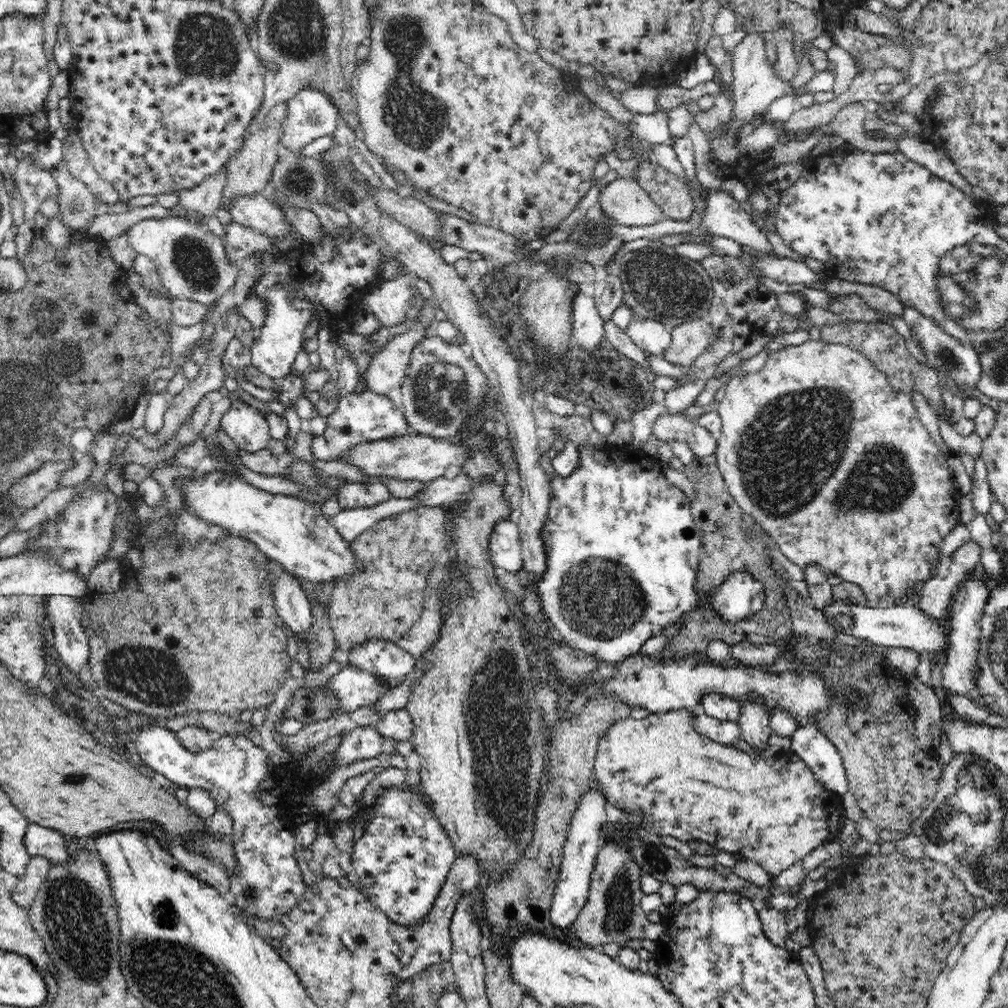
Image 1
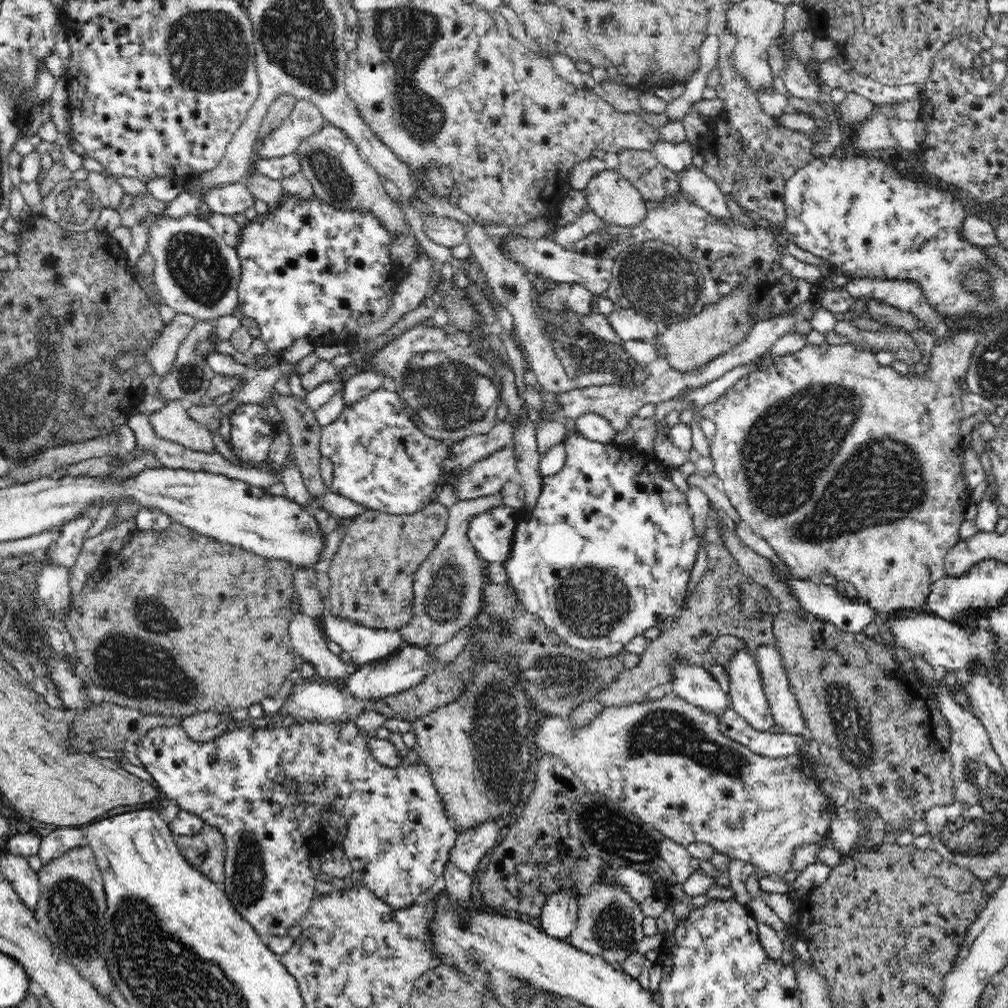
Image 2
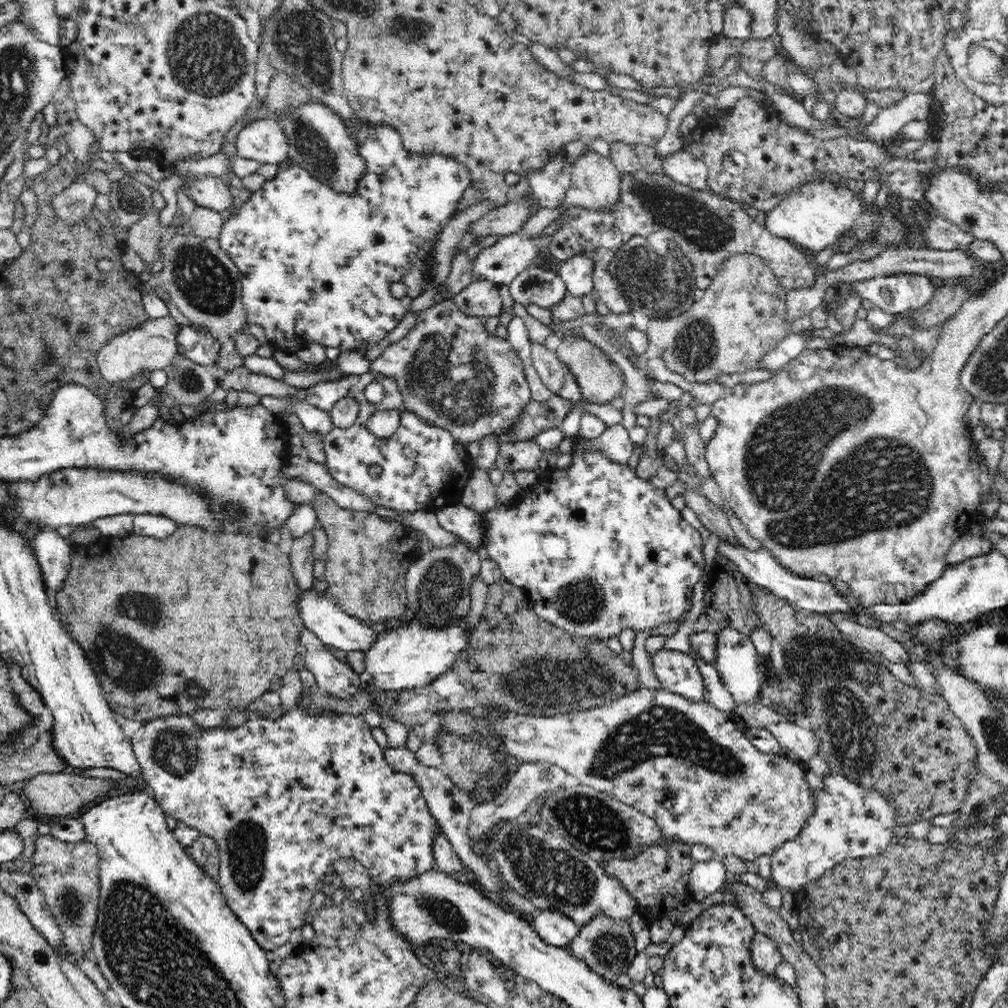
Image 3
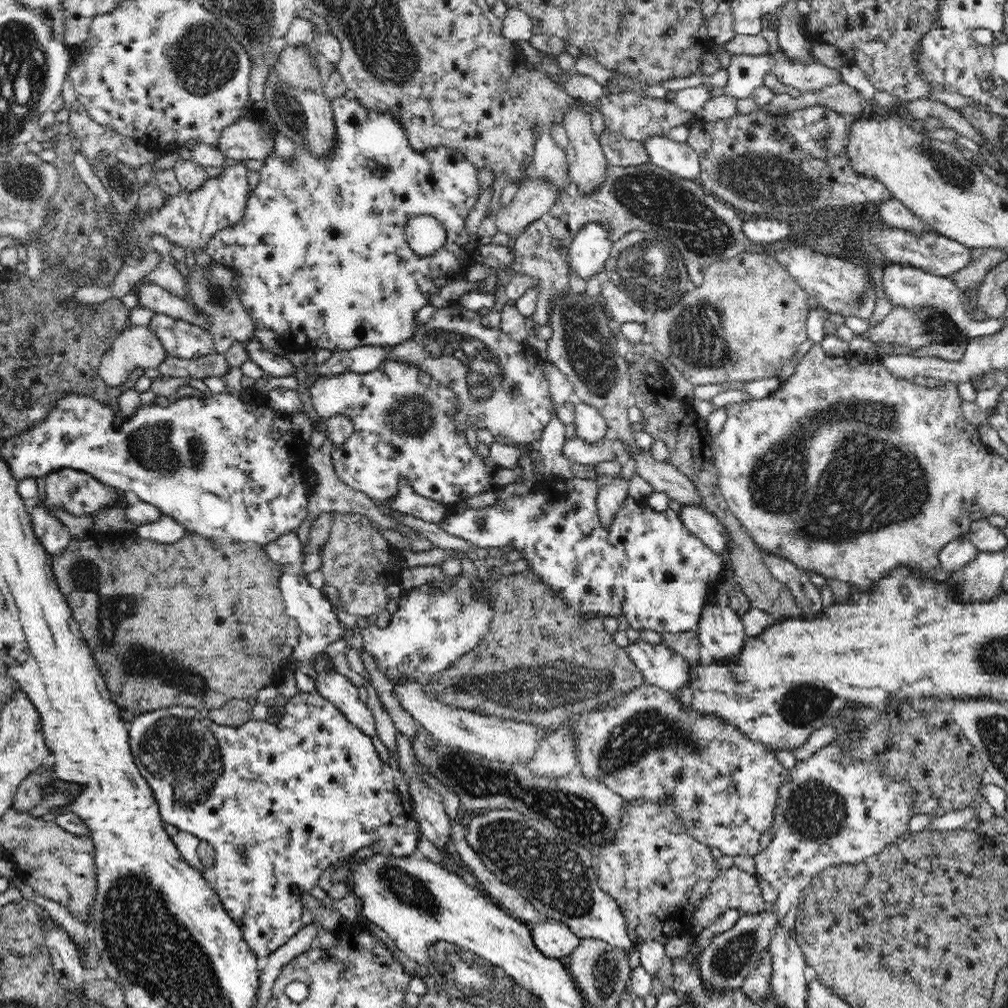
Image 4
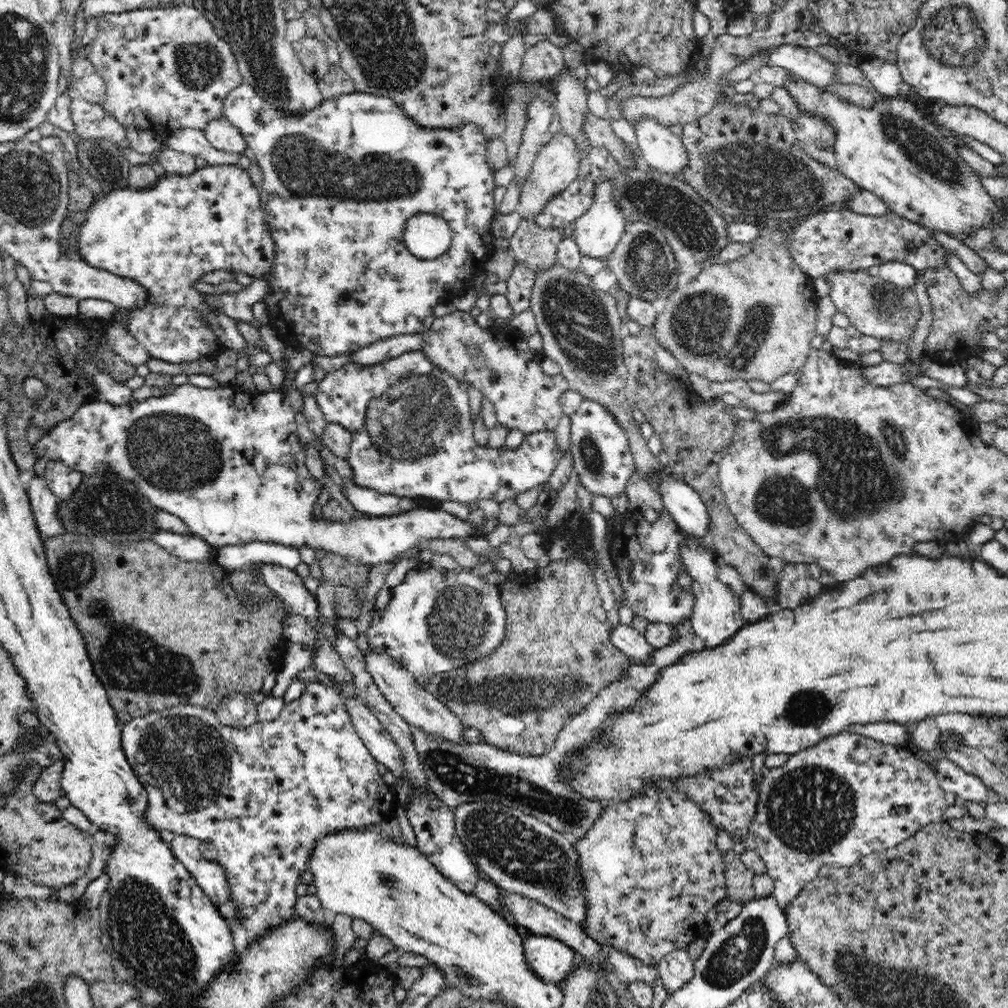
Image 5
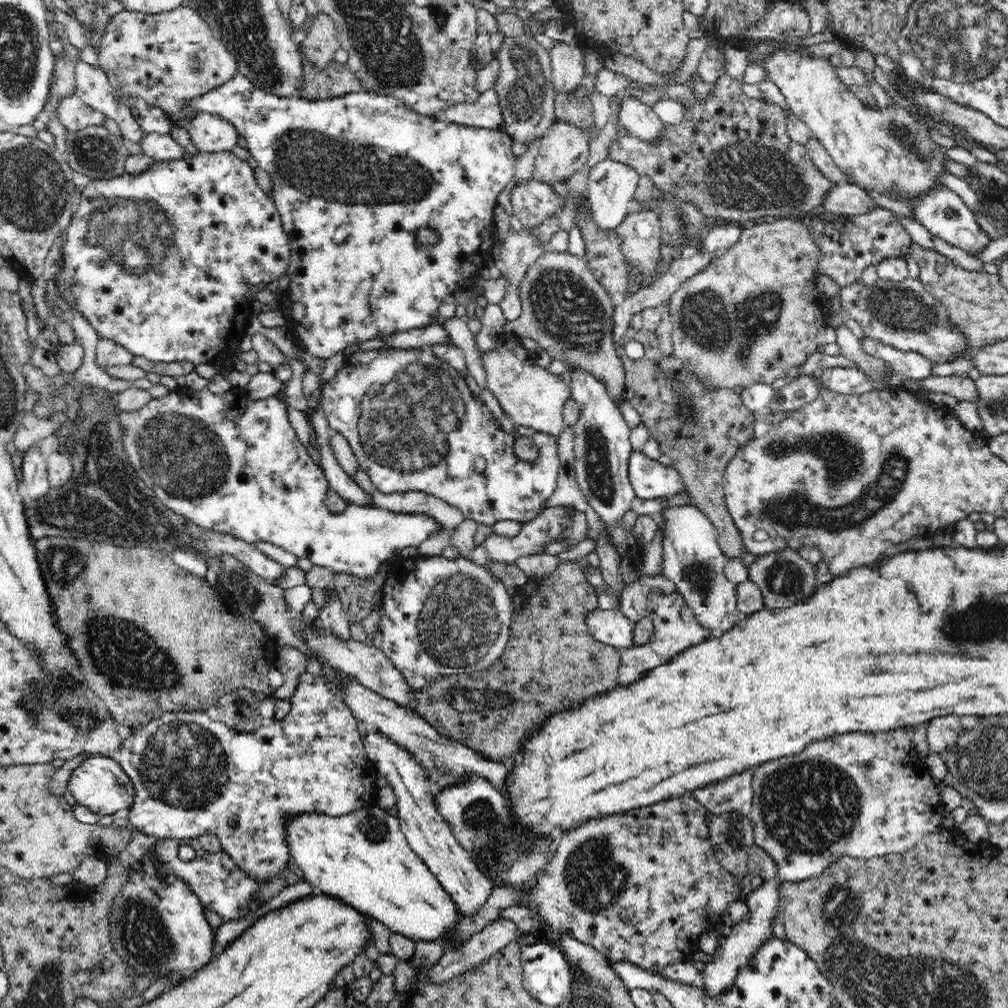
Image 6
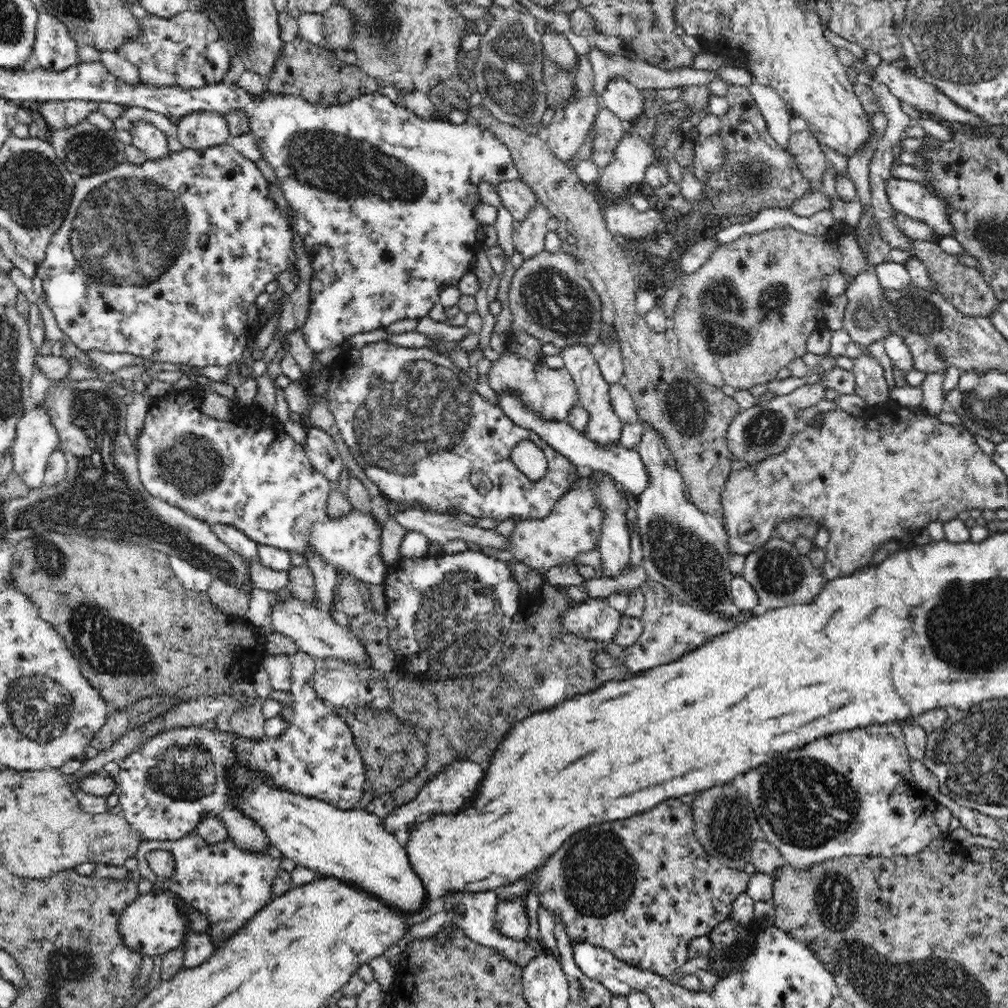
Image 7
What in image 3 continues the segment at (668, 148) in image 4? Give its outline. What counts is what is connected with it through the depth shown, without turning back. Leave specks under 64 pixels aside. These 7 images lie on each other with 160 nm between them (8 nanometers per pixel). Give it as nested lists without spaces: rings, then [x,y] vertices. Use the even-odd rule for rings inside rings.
[[[686,148],[677,153],[672,153],[666,158],[661,158],[662,167],[665,175],[672,180],[697,190],[709,190],[708,178],[709,171],[706,164],[703,164],[695,153]]]

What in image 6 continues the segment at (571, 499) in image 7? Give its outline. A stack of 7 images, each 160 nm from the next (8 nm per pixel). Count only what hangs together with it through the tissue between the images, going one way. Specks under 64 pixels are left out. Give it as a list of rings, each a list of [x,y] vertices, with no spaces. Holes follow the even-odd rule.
[[[563,506],[546,507],[534,520],[523,522],[520,532],[517,532],[512,538],[490,532],[488,538],[483,541],[483,546],[492,561],[512,565],[520,556],[540,554],[542,553],[542,546],[546,546],[550,542],[564,540],[572,528],[574,511]]]

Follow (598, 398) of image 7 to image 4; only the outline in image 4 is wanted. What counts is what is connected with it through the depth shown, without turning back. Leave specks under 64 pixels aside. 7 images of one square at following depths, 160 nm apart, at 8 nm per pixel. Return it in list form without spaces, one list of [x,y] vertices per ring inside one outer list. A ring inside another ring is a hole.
[[[579,401],[575,405],[575,430],[575,436],[590,444],[600,442],[610,433],[602,413],[592,405]]]

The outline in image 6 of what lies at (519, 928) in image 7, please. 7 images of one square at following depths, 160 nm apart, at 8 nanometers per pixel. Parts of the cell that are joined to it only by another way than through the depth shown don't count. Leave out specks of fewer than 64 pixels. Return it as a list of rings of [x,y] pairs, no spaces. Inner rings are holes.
[[[498,917],[484,925],[478,934],[472,935],[456,950],[448,949],[447,953],[430,967],[426,979],[436,984],[449,981],[467,970],[474,969],[507,944],[516,942],[519,937],[520,932],[514,922]]]

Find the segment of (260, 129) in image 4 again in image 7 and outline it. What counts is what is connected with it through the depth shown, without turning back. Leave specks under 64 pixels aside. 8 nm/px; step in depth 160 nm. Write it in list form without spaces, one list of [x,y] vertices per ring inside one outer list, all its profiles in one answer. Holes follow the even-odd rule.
[[[194,112],[177,122],[178,141],[185,148],[199,151],[229,142],[229,127],[218,112]]]

